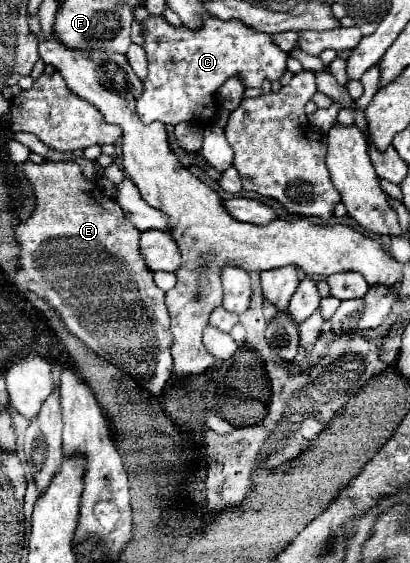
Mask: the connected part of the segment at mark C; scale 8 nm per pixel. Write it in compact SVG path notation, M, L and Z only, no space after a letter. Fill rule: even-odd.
M149 17L143 23L147 53L147 77L143 79L143 95L137 99L137 115L151 123L213 123L219 105L215 103L217 89L225 79L239 75L246 88L260 88L265 79L279 81L285 73L287 53L271 43L271 35L259 33L241 21L221 21L205 17L203 27L191 31L187 27L173 27L165 17Z

